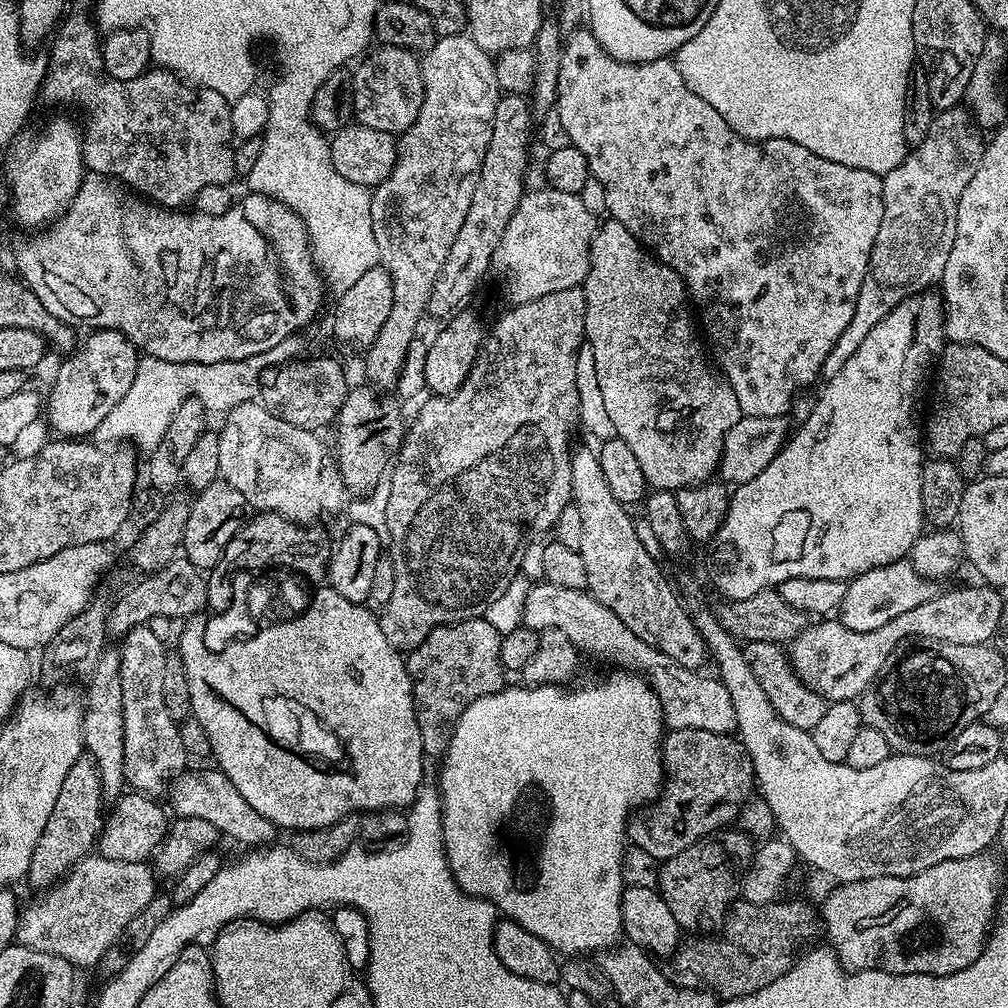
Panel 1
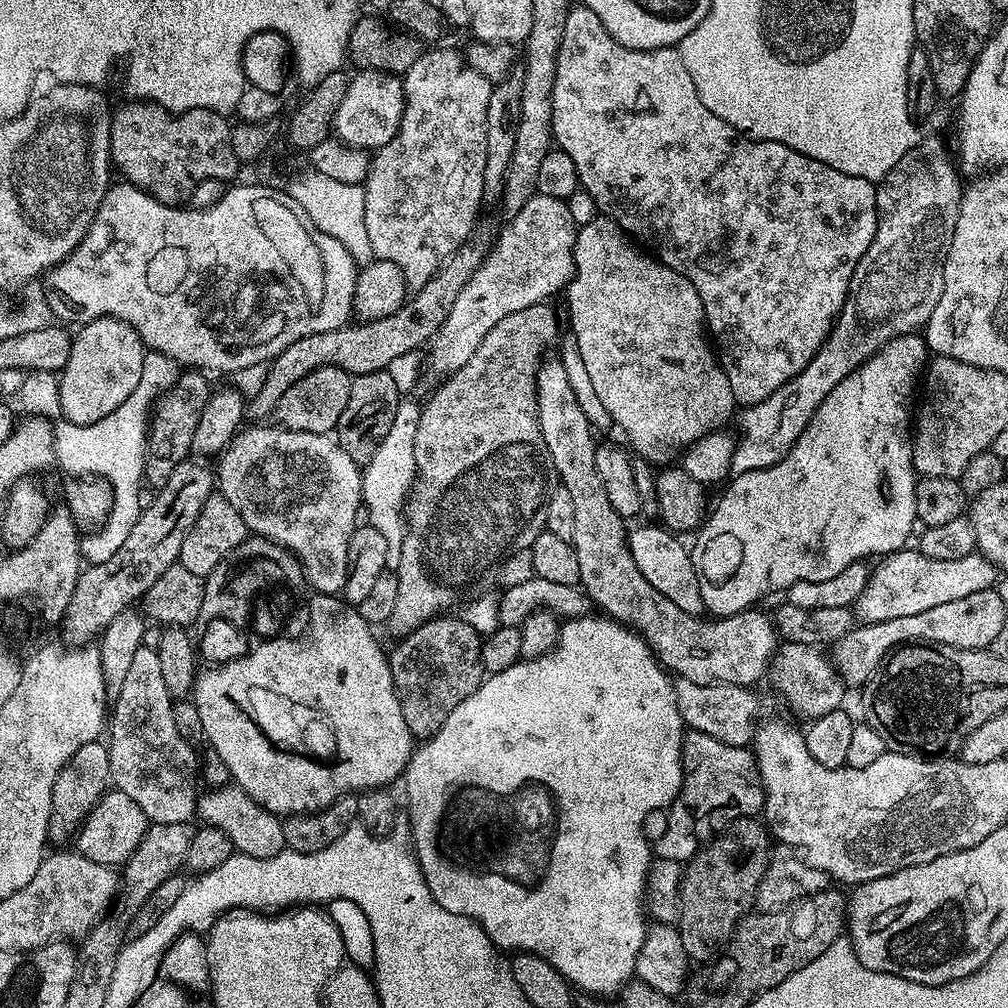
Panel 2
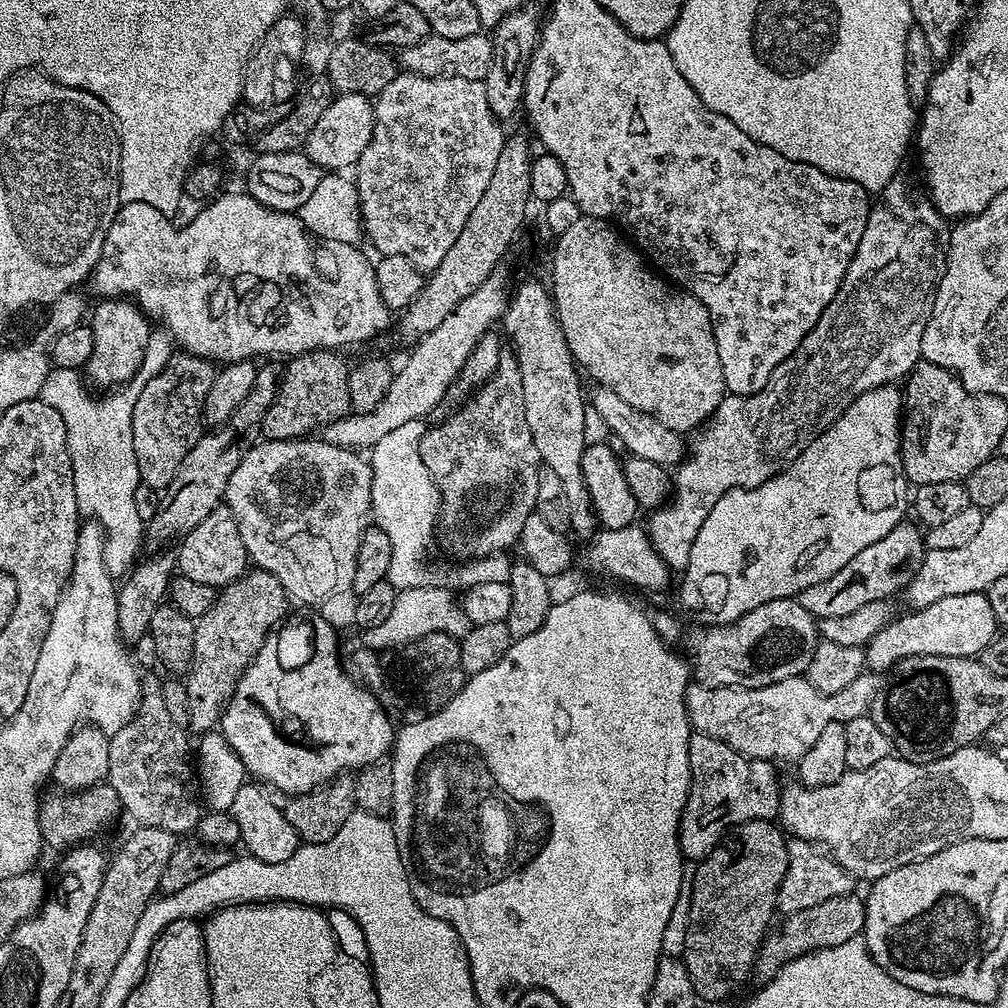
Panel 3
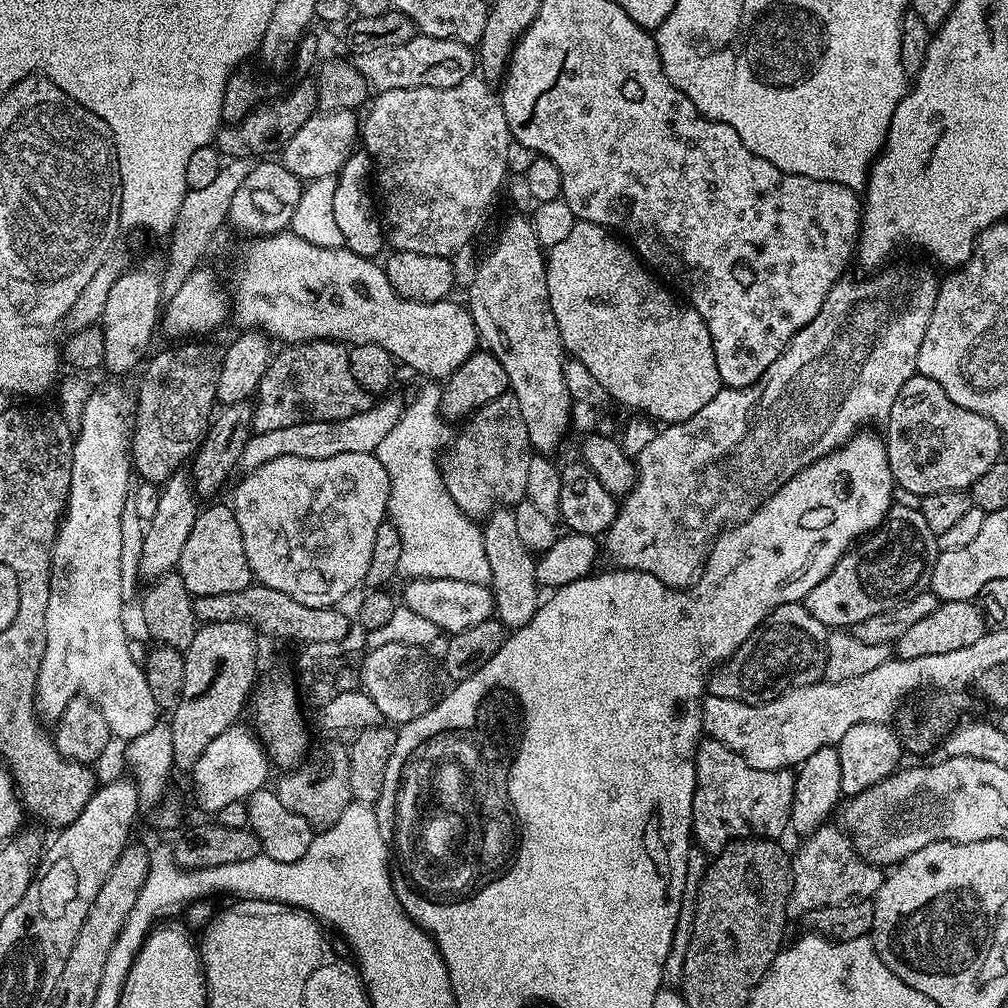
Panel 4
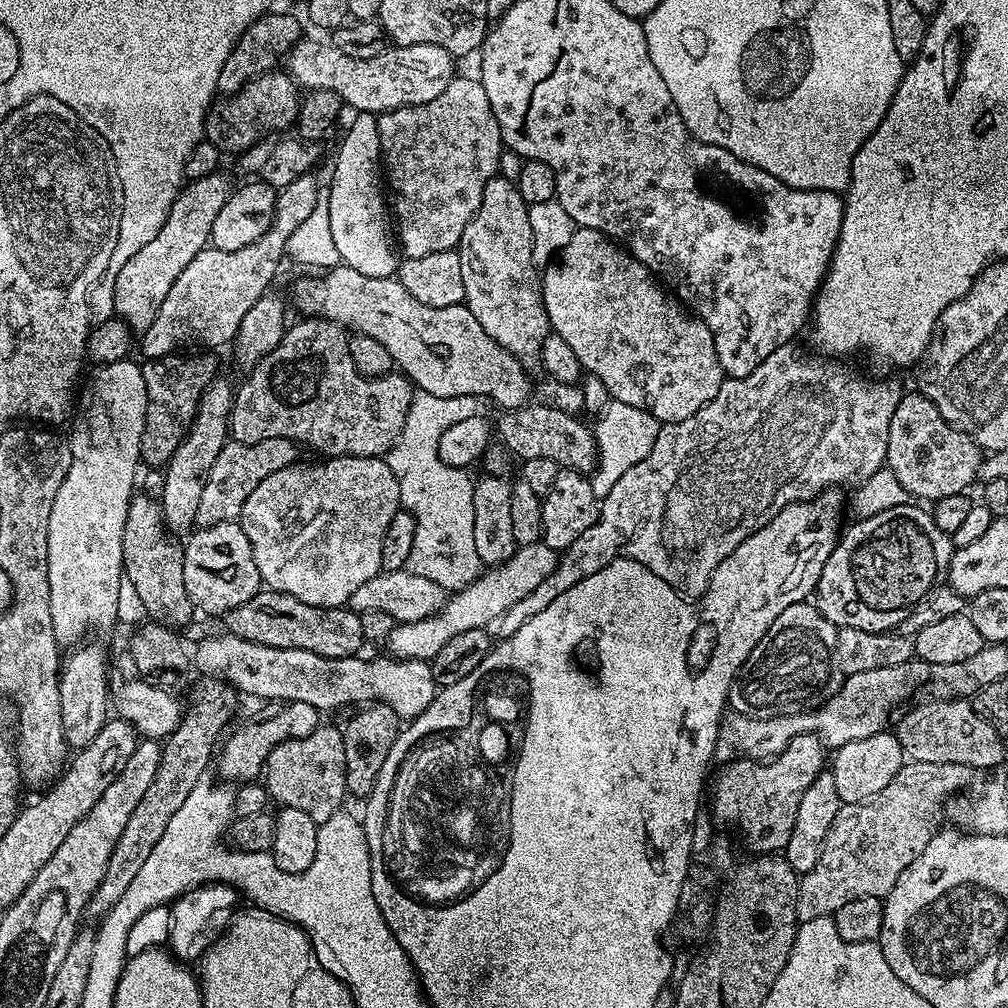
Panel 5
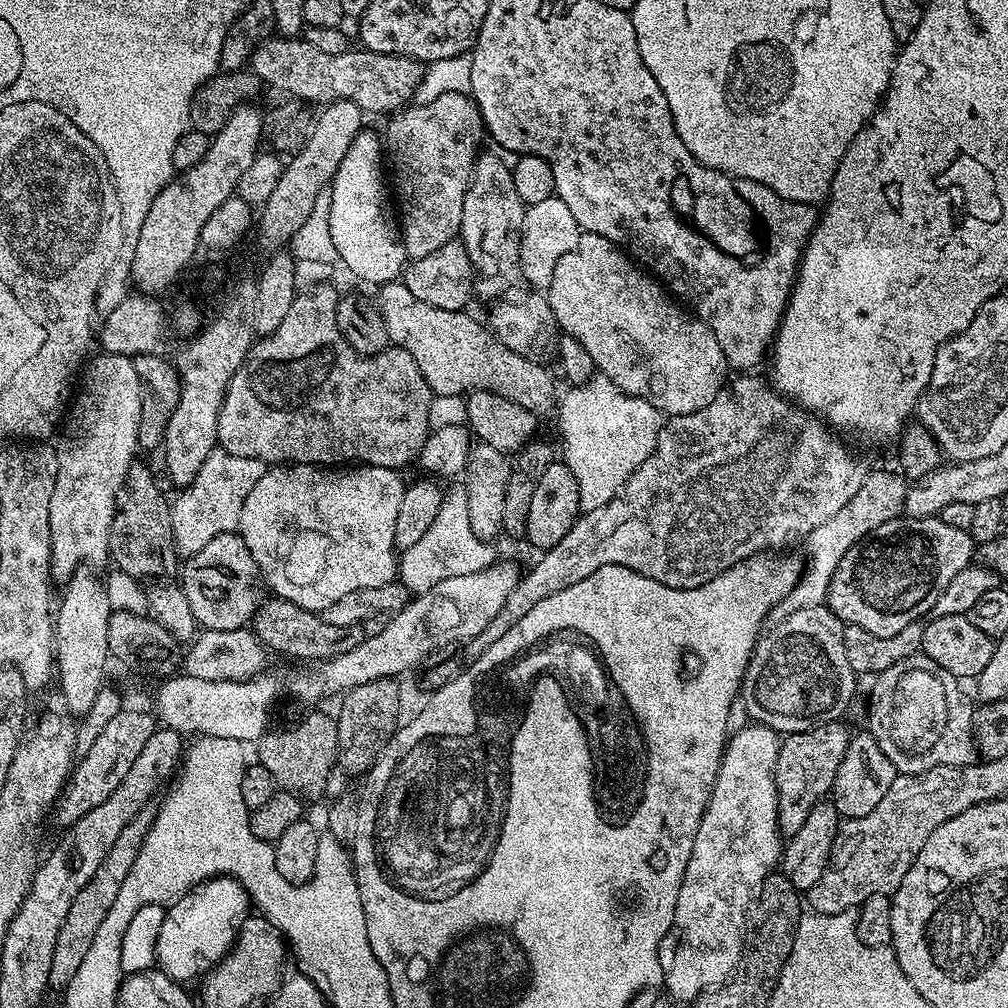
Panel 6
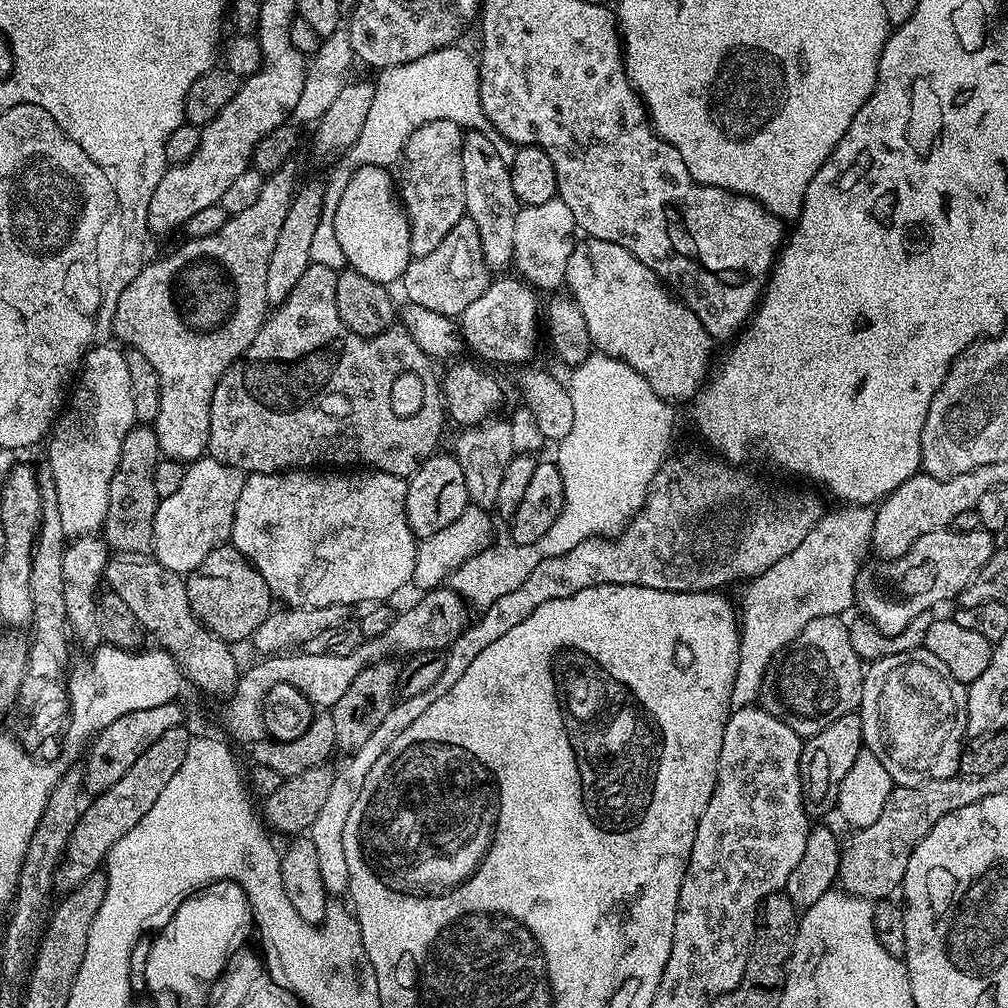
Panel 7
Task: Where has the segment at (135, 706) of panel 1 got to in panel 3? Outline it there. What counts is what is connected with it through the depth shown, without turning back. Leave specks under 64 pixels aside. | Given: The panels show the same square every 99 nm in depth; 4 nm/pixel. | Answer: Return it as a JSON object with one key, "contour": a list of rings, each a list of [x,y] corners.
{"contour":[[[159,679],[143,681],[136,715],[130,718],[130,722],[126,722],[126,726],[122,726],[122,730],[118,730],[118,734],[109,739],[110,766],[107,783],[112,784],[114,790],[118,790],[121,809],[125,813],[129,812],[137,820],[135,823],[139,827],[170,830],[177,834],[191,833],[202,815],[202,800],[193,784],[194,756],[191,751],[188,753],[189,733],[180,728],[174,718],[170,718],[166,705],[162,702],[160,686]]]}

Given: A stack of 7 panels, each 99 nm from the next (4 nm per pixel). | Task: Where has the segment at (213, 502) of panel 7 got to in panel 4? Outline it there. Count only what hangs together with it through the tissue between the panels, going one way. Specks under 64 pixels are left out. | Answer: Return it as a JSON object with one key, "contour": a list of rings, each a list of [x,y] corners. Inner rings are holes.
{"contour":[[[389,395],[380,398],[365,412],[354,414],[345,420],[319,420],[318,422],[302,422],[298,426],[282,426],[282,430],[266,430],[256,432],[246,442],[240,455],[239,467],[244,470],[261,468],[266,462],[283,456],[294,458],[334,458],[334,454],[362,454],[375,453],[382,438],[400,420],[405,409],[405,401]],[[388,399],[389,400],[384,400]]]}

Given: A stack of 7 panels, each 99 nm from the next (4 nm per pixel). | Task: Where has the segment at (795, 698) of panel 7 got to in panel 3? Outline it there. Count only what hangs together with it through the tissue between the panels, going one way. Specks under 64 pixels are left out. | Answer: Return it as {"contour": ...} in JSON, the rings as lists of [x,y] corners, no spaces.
{"contour":[[[789,598],[766,602],[738,618],[733,624],[696,626],[684,640],[683,651],[690,665],[690,676],[695,683],[711,688],[761,688],[782,678],[804,676],[818,643],[818,624],[809,612],[802,610],[799,599]]]}

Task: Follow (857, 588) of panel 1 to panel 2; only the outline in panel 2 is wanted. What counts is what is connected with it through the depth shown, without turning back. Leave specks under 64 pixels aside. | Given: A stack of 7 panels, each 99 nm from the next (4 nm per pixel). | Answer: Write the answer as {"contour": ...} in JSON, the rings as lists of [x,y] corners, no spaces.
{"contour":[[[905,546],[898,552],[890,552],[879,561],[880,564],[871,573],[868,588],[858,597],[854,605],[857,621],[865,624],[874,622],[890,622],[890,618],[907,618],[909,614],[922,614],[922,610],[931,610],[934,606],[942,606],[946,602],[954,602],[954,598],[966,598],[966,594],[978,594],[978,590],[993,587],[998,580],[998,569],[979,551],[974,551],[966,558],[943,560],[922,554],[915,547]]]}

